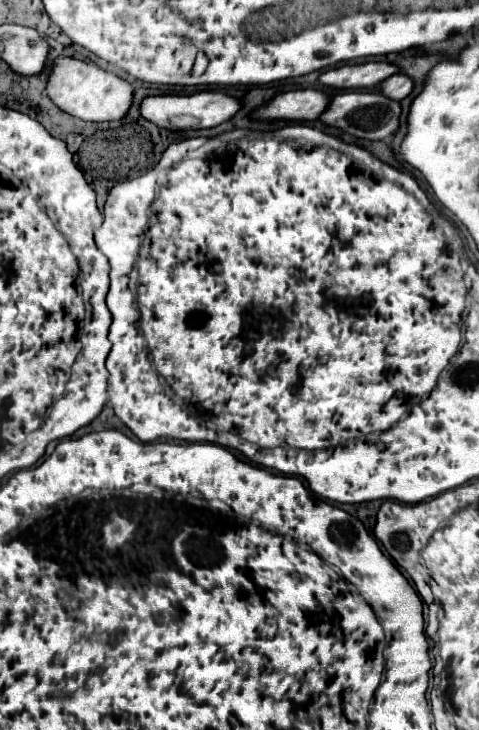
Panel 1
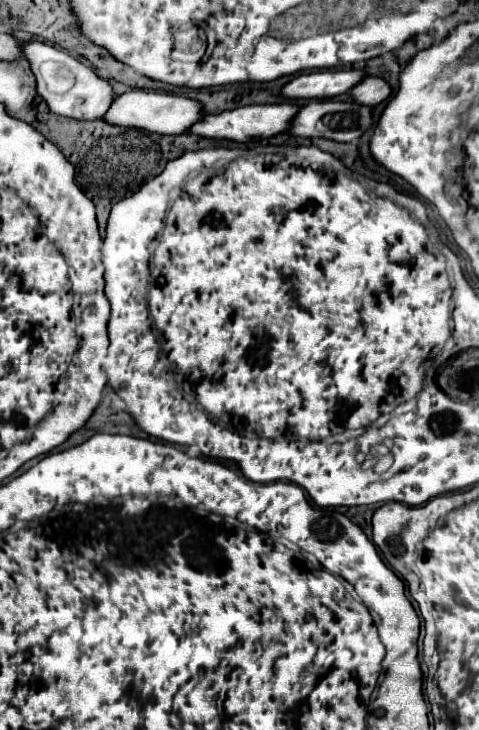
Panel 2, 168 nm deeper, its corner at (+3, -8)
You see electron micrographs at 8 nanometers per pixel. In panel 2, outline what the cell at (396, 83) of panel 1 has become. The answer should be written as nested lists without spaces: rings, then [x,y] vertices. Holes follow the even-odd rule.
[[[365,76],[363,82],[359,82],[351,90],[351,96],[355,102],[359,102],[363,106],[377,106],[391,96],[391,86],[383,78]]]

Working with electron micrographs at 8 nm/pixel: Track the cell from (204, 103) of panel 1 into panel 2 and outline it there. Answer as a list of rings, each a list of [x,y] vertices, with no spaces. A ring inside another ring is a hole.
[[[135,90],[135,92],[125,92],[119,98],[115,98],[113,106],[103,116],[103,120],[109,124],[117,124],[117,126],[133,126],[133,128],[141,128],[147,132],[177,136],[177,134],[189,132],[189,126],[193,126],[193,122],[199,122],[203,116],[205,116],[203,104],[197,100],[171,96],[171,94],[159,94],[159,92]]]

